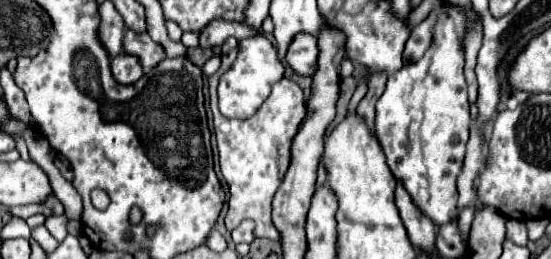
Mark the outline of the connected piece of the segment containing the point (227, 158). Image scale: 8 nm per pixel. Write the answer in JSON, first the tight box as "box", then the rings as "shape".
{"box":[209,50,307,240],"shape":[[[237,50],[229,52],[227,56],[221,56],[221,68],[219,76],[209,78],[209,94],[211,94],[211,112],[213,112],[213,124],[215,124],[215,138],[219,148],[219,166],[221,174],[229,186],[229,200],[227,200],[227,214],[225,214],[225,226],[227,230],[235,230],[243,220],[255,222],[255,238],[269,238],[279,240],[279,232],[271,222],[271,200],[281,186],[284,176],[291,164],[291,144],[297,136],[297,130],[307,116],[305,96],[303,90],[287,80],[281,78],[273,90],[271,96],[263,102],[263,106],[257,110],[255,116],[249,120],[227,120],[219,108],[217,108],[217,84],[219,78],[233,66],[233,56],[237,56]]]}

